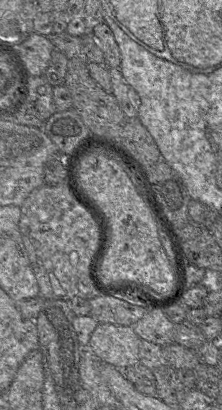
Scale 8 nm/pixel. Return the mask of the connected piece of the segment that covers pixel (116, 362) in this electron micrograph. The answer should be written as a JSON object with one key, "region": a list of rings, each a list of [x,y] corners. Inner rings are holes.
{"region":[[[99,323],[87,349],[99,361],[124,370],[139,363],[140,342],[132,327]]]}

